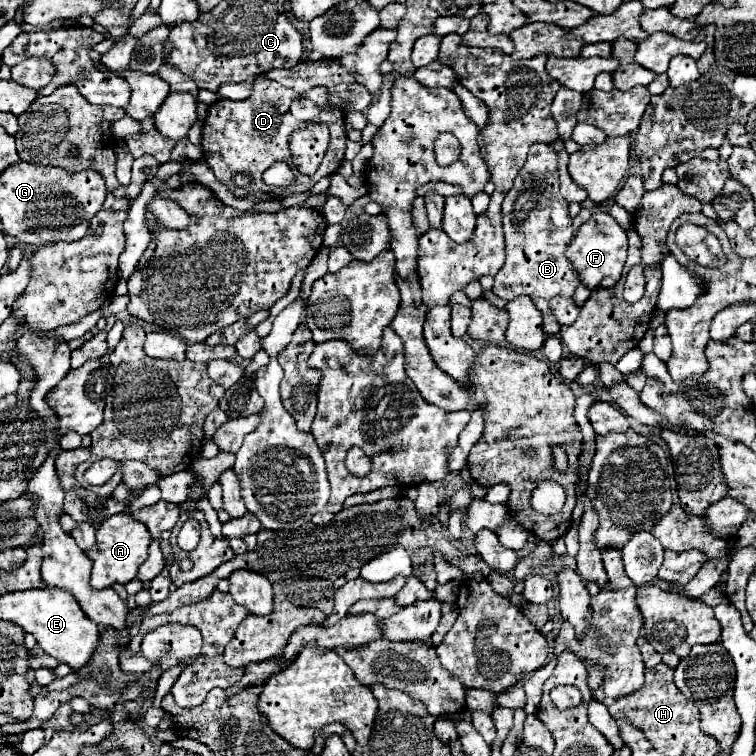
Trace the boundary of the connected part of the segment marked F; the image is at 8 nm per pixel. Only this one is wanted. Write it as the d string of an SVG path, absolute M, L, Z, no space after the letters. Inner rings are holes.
M594 212L594 216L574 232L566 250L566 258L578 272L580 282L588 290L596 290L596 288L610 288L620 280L626 262L626 252L628 252L626 232L616 224L616 220L610 214Z

